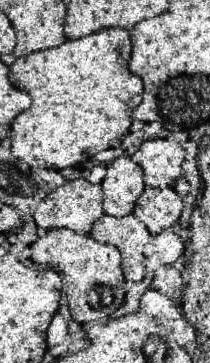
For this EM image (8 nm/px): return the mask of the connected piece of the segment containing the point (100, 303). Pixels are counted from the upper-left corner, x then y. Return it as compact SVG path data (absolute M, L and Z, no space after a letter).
M50 230L39 236L31 245L31 261L41 267L54 268L60 272L66 288L66 298L68 298L68 308L70 316L76 322L90 322L90 320L108 320L114 310L122 304L124 300L124 288L122 288L122 274L120 274L120 252L110 246L110 244L100 244L92 240L90 236L80 236L70 230Z

